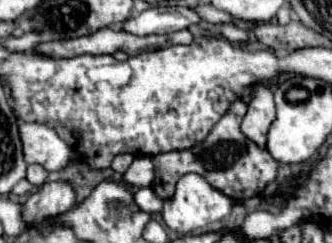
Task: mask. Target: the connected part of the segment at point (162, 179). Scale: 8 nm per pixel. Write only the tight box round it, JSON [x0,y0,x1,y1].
[152,99,278,201]

